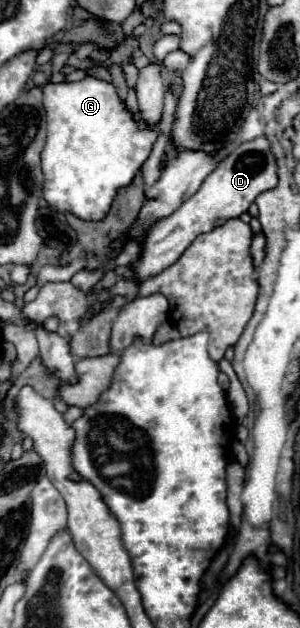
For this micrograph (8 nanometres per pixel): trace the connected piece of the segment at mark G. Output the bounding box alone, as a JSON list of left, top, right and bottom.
[42,77,160,221]

